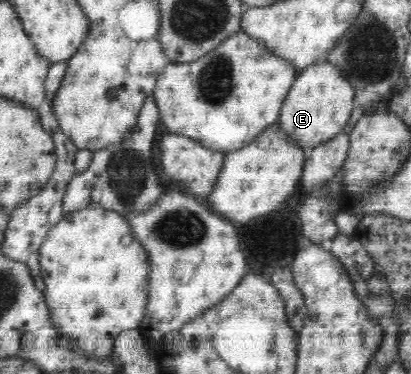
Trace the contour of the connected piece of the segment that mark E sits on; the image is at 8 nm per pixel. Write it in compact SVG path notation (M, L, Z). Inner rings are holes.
M330 61L302 69L282 104L278 116L281 132L308 152L332 140L334 136L346 132L353 123L351 113L354 108L354 92L350 81Z

